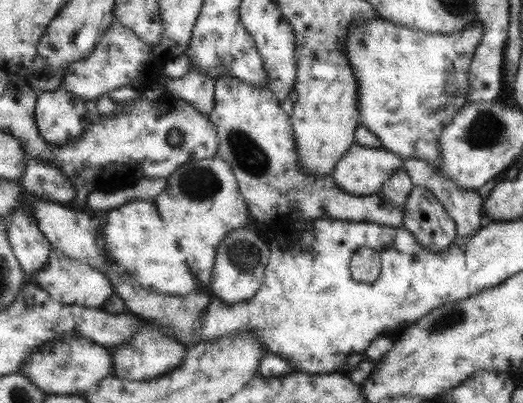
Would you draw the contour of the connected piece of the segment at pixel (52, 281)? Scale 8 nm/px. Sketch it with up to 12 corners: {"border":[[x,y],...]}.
{"border":[[53,248],[34,277],[52,299],[101,308],[105,274]]}

